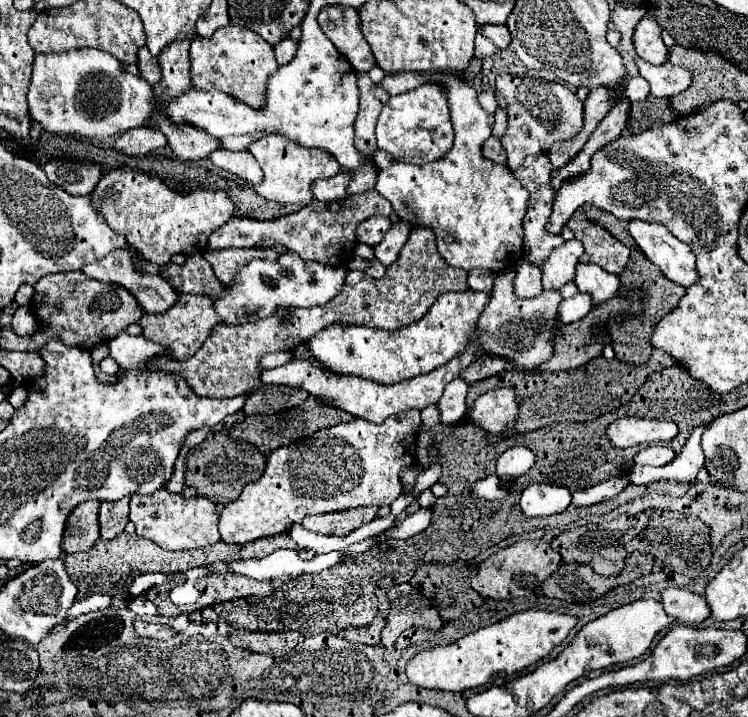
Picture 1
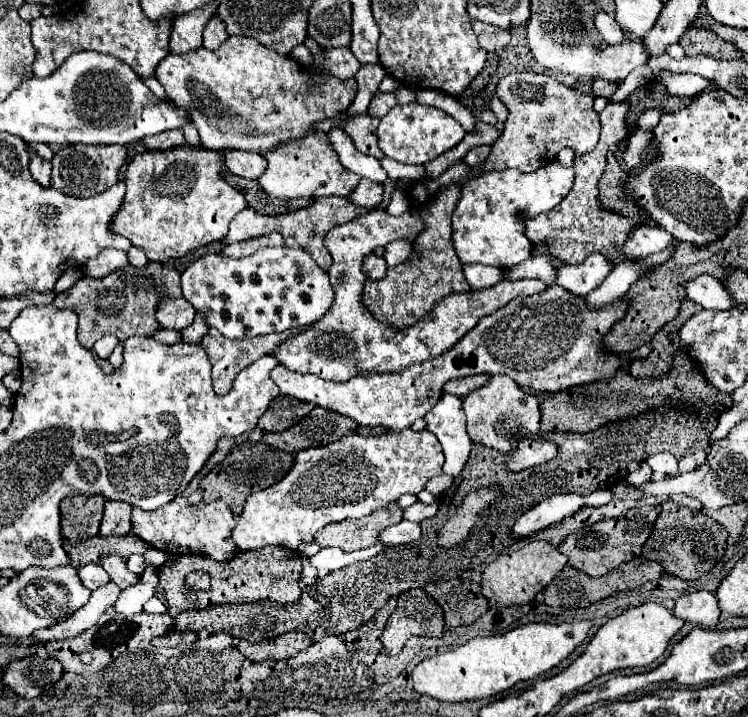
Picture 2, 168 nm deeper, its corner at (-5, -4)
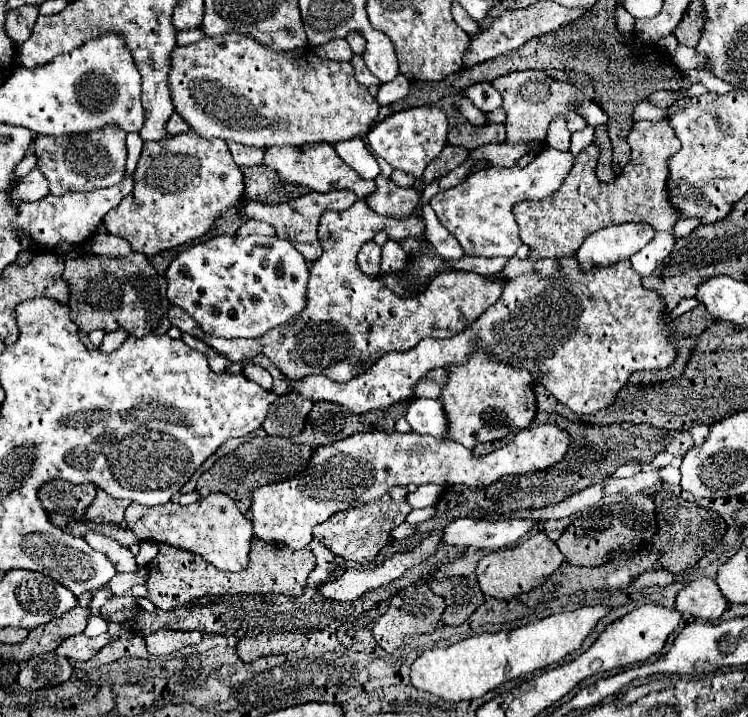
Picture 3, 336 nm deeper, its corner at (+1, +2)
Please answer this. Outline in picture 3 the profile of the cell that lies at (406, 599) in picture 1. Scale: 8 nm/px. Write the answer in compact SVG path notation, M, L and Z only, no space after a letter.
M427 585L421 587L409 587L401 593L397 593L391 603L389 609L375 621L375 641L387 651L391 653L397 645L401 645L405 635L419 635L419 633L431 633L435 631L441 613L445 611L445 603L439 595L435 595Z

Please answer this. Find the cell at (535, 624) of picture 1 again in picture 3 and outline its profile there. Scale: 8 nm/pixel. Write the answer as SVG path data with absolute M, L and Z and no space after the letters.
M581 607L573 613L551 615L525 627L513 631L499 631L499 633L481 633L471 635L447 649L427 649L417 661L411 665L411 683L427 691L443 701L463 701L483 697L487 691L495 689L497 685L505 683L505 669L507 681L543 669L561 661L565 655L577 651L595 623L609 613L607 607Z

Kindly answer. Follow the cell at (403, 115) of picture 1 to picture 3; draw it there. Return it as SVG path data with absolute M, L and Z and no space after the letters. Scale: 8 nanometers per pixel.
M411 107L397 111L379 121L367 135L367 143L377 157L383 157L393 169L401 169L419 177L425 167L441 153L447 141L449 121L447 115L437 107Z

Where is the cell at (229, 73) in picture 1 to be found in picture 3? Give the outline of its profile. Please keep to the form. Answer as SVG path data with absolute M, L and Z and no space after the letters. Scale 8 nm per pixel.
M241 33L203 37L197 43L175 47L171 55L169 89L175 111L197 135L205 139L221 137L247 147L297 147L319 141L335 145L353 137L365 139L379 113L379 103L369 95L367 87L357 85L351 63L323 61L309 47L275 53Z

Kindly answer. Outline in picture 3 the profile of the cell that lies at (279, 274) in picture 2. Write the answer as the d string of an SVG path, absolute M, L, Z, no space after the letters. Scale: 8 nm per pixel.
M219 235L181 251L169 265L165 277L169 283L167 285L169 301L185 309L207 335L223 339L261 337L273 327L289 323L289 319L295 319L305 309L309 263L287 239L263 237L263 235L249 235L241 239L241 237Z

